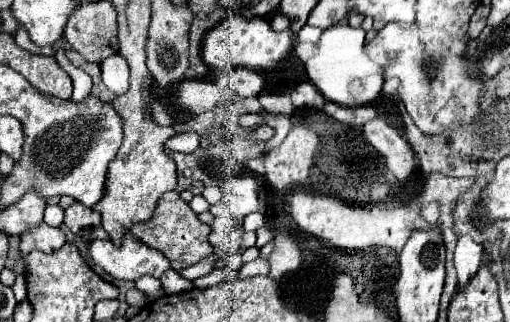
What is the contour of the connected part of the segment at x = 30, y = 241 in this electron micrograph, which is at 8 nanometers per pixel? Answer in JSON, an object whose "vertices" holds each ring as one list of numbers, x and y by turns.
{"vertices":[[41,223,39,227,31,229,27,235,21,237,21,253,23,257,29,255,31,251,41,251,41,253,53,253,65,245,65,235,57,227,49,227]]}

